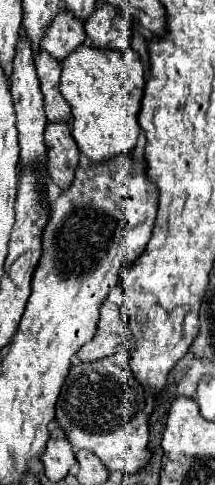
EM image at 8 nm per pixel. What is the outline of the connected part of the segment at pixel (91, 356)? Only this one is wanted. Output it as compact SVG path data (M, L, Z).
M104 302L102 310L100 310L100 324L98 330L94 334L94 338L84 344L78 350L78 358L80 362L94 362L100 360L104 356L116 354L116 348L122 342L122 334L124 334L124 320L122 320L122 312L116 304L112 302Z

